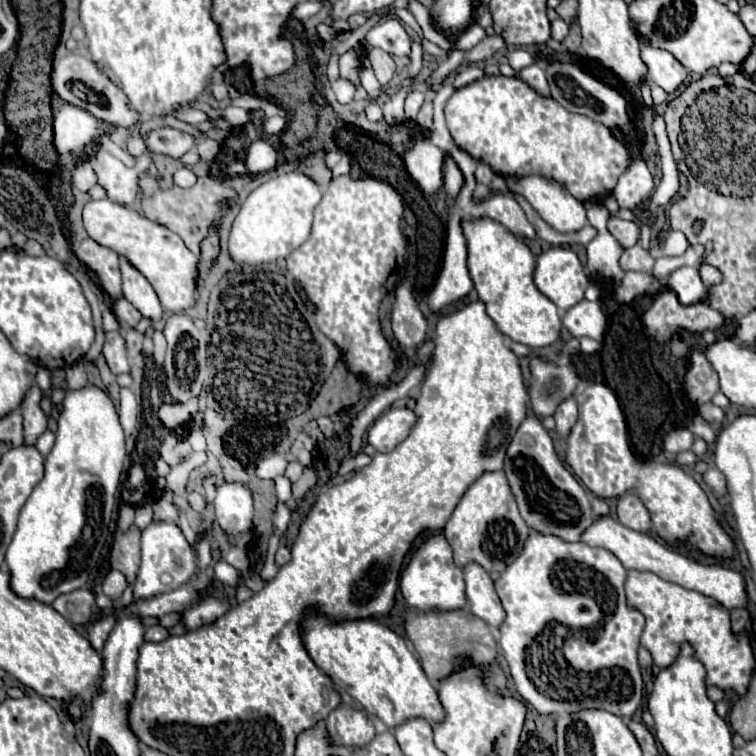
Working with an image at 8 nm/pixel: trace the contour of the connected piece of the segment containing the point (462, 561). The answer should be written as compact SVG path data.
M502 471L482 473L482 477L478 477L478 481L470 485L470 489L466 489L444 527L444 537L452 545L456 565L464 567L466 563L476 561L488 573L502 573L522 551L528 533L530 529L518 513L518 503L514 501L514 495L510 493L510 483L506 481L506 473Z

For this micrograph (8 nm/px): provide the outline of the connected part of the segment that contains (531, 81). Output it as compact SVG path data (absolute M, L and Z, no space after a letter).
M526 67L522 71L518 71L518 77L522 81L526 81L538 95L542 97L550 97L550 87L548 87L548 81L546 81L546 75L540 67Z

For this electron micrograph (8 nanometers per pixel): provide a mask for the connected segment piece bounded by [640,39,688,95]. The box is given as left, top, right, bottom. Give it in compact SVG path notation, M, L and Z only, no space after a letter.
M640 39L640 47L642 47L642 59L648 65L648 77L656 85L660 85L666 93L670 95L676 93L678 87L688 77L688 71L668 51L648 47L642 39Z

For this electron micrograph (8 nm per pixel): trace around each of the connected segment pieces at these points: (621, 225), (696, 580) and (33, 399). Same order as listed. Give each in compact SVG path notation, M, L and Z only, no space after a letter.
M610 219L608 229L616 237L616 241L622 245L622 249L630 249L640 241L640 225L636 221Z
M610 515L594 519L594 525L590 525L590 529L586 529L586 533L582 533L582 541L588 543L588 545L594 545L594 547L604 547L604 549L612 551L626 569L656 573L658 577L662 577L662 579L666 579L670 583L682 585L686 589L692 589L692 591L698 591L698 593L702 593L706 597L716 599L726 609L746 605L744 579L742 579L740 573L736 573L732 569L724 569L720 565L704 565L704 563L694 561L694 559L690 559L690 557L686 557L682 553L666 549L664 545L660 545L650 535L632 531L632 529L624 527L618 519L614 519Z
M32 385L26 395L24 401L20 405L22 417L24 417L24 435L26 435L26 443L36 443L36 437L42 435L46 431L46 415L40 407L40 389L38 385Z

